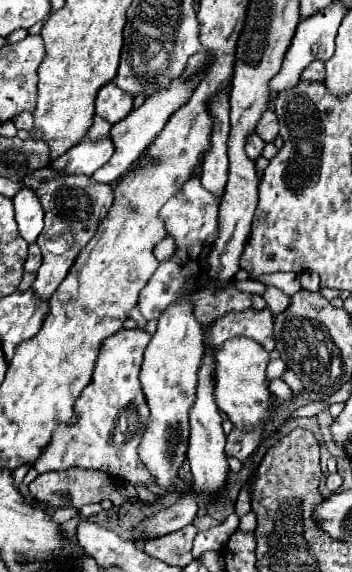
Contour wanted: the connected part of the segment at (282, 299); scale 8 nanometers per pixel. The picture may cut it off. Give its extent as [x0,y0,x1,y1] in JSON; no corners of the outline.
[262,285,288,313]

